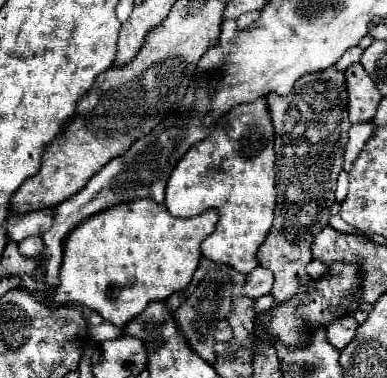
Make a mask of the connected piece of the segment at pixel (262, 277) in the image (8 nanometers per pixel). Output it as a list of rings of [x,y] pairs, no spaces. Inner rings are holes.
[[[254,269],[248,275],[248,281],[244,285],[244,295],[250,297],[250,299],[258,299],[258,297],[270,293],[272,283],[274,283],[272,271],[268,271],[268,269]]]

